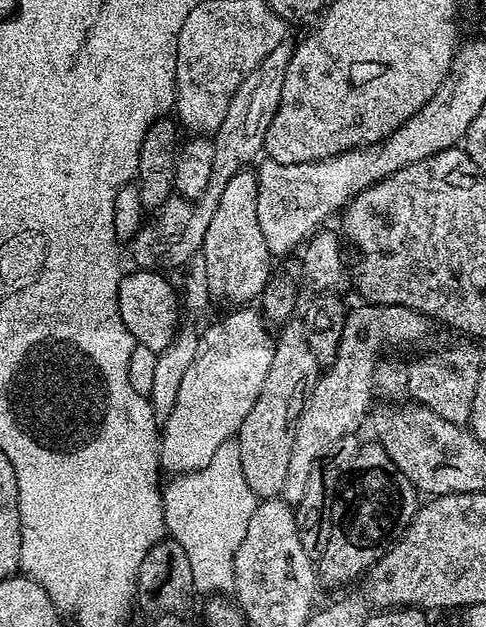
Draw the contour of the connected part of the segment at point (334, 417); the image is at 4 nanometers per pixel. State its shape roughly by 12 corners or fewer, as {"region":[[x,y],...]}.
{"region":[[403,305],[346,314],[332,364],[294,424],[281,500],[371,412],[385,349],[418,345],[431,318]]}

